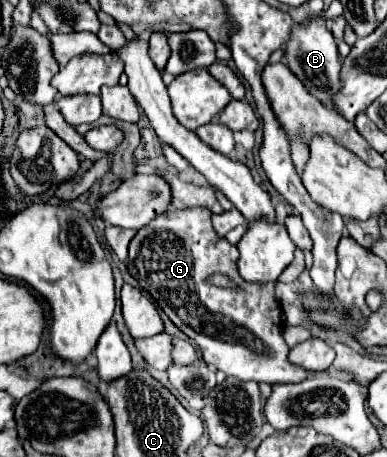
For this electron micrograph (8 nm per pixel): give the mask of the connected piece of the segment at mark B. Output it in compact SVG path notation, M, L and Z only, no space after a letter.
M308 20L304 26L292 28L292 40L284 44L286 50L286 64L292 68L292 72L302 80L302 84L308 88L312 96L316 96L324 106L332 106L332 96L342 88L340 82L340 54L336 40L326 24L320 24L320 20Z

